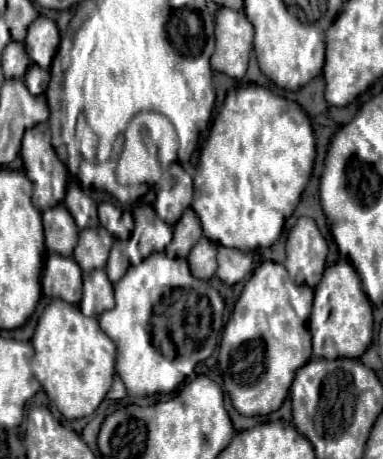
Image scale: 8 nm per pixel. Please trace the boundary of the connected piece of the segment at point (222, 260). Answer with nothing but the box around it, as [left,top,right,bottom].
[217,247,253,285]

